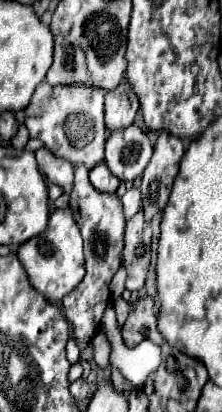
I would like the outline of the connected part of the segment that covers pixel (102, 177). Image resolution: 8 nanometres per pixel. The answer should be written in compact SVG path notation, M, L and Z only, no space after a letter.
M97 164L93 172L89 172L89 178L91 178L91 184L101 192L117 192L119 188L119 180L109 172L105 164Z

